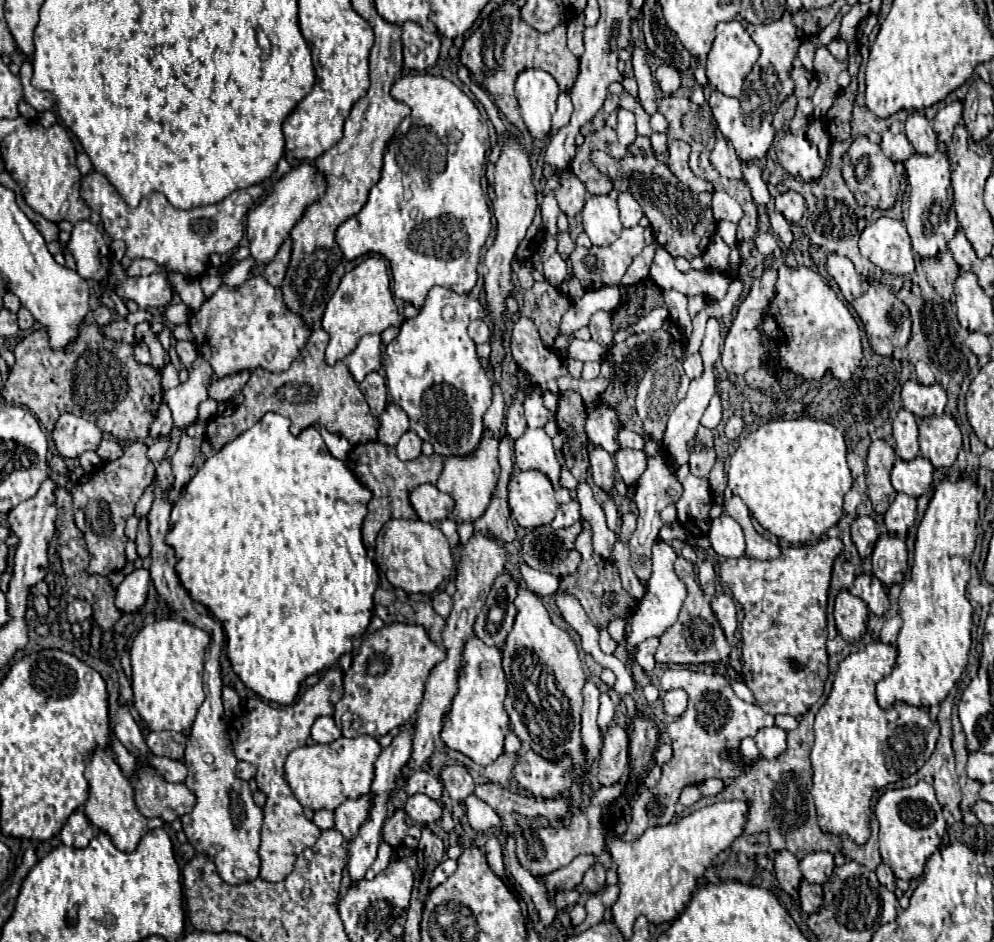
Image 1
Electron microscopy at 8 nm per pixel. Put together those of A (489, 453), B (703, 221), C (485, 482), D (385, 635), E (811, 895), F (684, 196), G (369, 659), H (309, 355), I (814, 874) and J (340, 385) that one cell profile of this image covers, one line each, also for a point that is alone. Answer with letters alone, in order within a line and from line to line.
A C
B F
D G
E
H J
I

